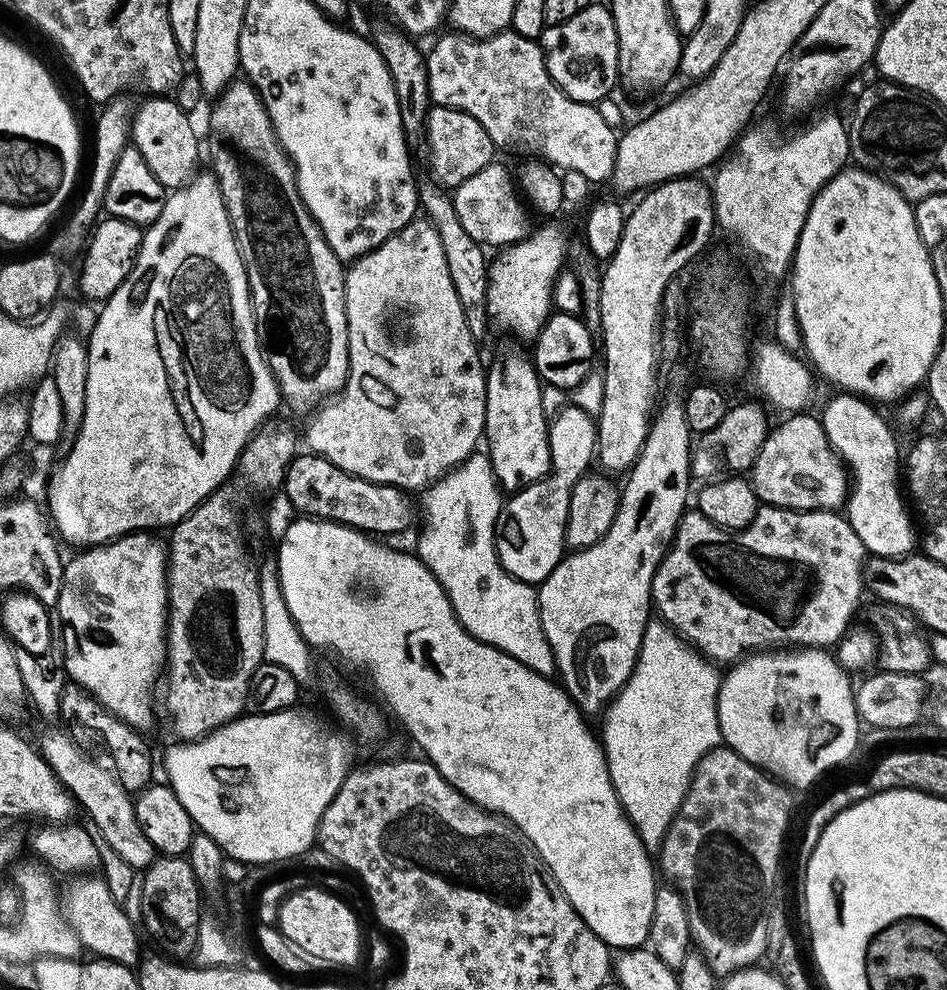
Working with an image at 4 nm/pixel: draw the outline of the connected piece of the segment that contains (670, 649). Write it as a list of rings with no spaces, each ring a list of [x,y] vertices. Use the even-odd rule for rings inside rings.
[[[652,618],[644,628],[638,662],[630,678],[603,713],[602,743],[604,757],[610,770],[610,782],[618,794],[624,812],[628,815],[628,821],[639,834],[644,847],[649,850],[659,849],[663,842],[664,835],[688,792],[688,784],[698,762],[711,748],[721,743],[716,709],[721,679],[717,665],[701,656],[663,620]]]

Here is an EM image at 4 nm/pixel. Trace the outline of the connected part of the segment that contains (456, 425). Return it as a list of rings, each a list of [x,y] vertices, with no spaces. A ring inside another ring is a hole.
[[[417,218],[411,224],[407,224],[400,232],[395,232],[389,240],[384,240],[382,246],[378,246],[374,250],[370,250],[364,256],[359,256],[357,260],[351,261],[347,265],[344,274],[344,301],[346,302],[346,326],[348,327],[348,381],[344,383],[339,393],[321,403],[319,407],[311,413],[312,416],[308,420],[308,425],[304,428],[304,436],[302,432],[302,440],[308,443],[307,451],[314,456],[321,456],[330,462],[334,462],[334,466],[338,466],[338,470],[346,470],[350,474],[354,474],[363,480],[369,480],[375,484],[389,484],[395,488],[405,490],[423,490],[428,485],[433,484],[440,477],[452,471],[453,468],[463,464],[473,452],[477,451],[478,445],[481,443],[484,435],[484,419],[486,418],[486,364],[480,361],[480,352],[476,349],[478,344],[477,337],[470,334],[470,326],[466,326],[466,314],[462,314],[462,302],[458,302],[458,293],[454,290],[454,282],[450,282],[450,270],[446,270],[446,254],[442,254],[442,238],[438,238],[438,230],[427,219]]]

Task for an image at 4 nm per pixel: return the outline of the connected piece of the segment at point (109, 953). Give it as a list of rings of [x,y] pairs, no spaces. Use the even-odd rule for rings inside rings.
[[[80,874],[73,880],[64,896],[64,912],[77,938],[97,957],[114,960],[128,967],[135,967],[142,956],[136,936],[135,923],[125,914],[119,901],[114,900],[107,884],[94,874]]]

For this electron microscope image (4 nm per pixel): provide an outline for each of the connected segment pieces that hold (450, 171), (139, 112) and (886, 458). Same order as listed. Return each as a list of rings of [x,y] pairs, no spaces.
[[[433,107],[428,113],[427,136],[428,164],[432,167],[431,179],[448,190],[459,187],[492,163],[498,152],[490,134],[482,130],[482,122],[478,122],[478,118],[470,118],[470,114],[457,108]]]
[[[156,94],[148,99],[152,100],[133,111],[130,140],[142,158],[146,158],[146,166],[154,170],[154,178],[162,182],[165,190],[175,190],[196,175],[202,144],[196,141],[196,132],[188,121],[191,120],[189,113],[183,112],[172,98]]]
[[[852,393],[834,395],[820,413],[819,422],[849,473],[851,486],[844,504],[845,517],[869,555],[894,558],[909,555],[915,549],[916,528],[910,524],[912,518],[902,491],[898,442],[875,405]]]

